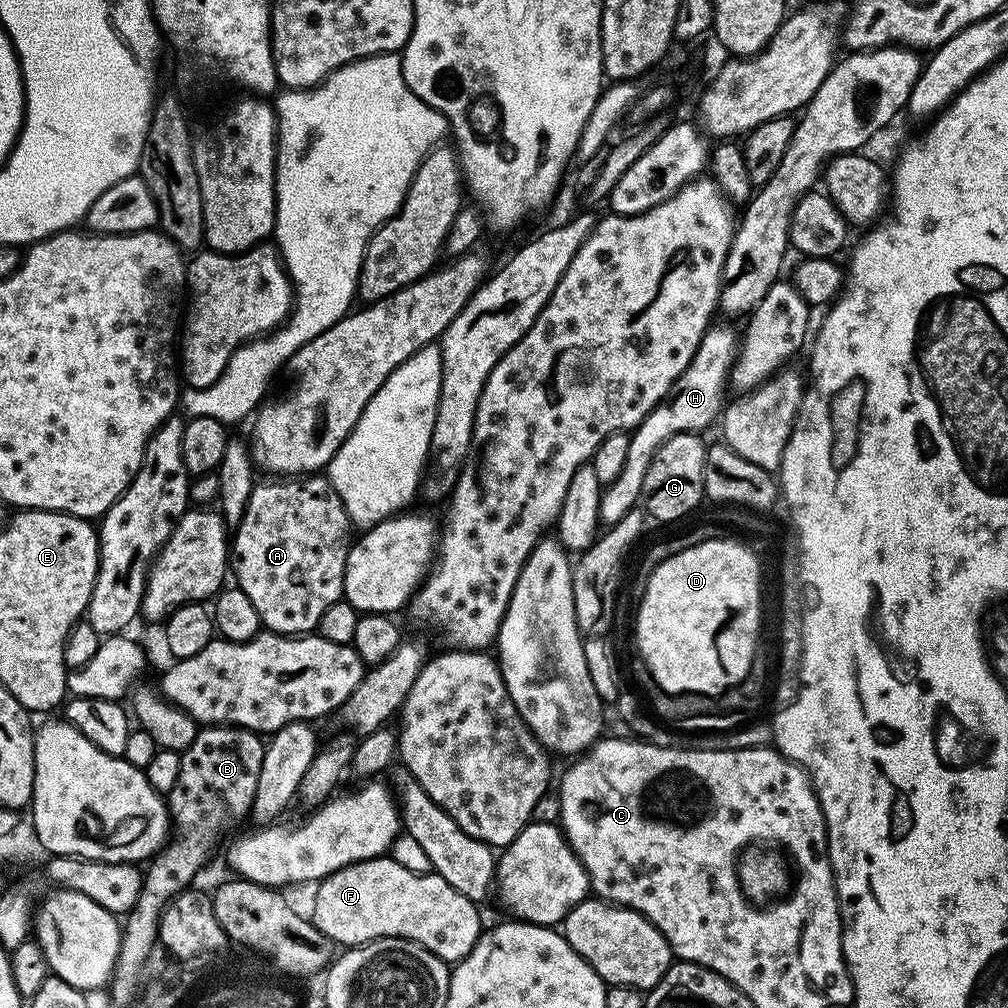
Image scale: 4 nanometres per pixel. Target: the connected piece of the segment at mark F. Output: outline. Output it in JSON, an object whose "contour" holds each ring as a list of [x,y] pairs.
{"contour":[[[388,854],[376,856],[372,860],[354,862],[319,881],[315,888],[316,897],[312,900],[310,919],[317,930],[336,946],[369,944],[371,940],[397,936],[426,946],[426,950],[430,950],[440,960],[455,962],[470,954],[474,942],[478,942],[482,931],[480,912],[476,909],[479,907],[473,900],[458,894],[458,890],[454,890],[454,886],[450,886],[446,878],[435,875],[431,871],[415,873],[414,870],[400,866]]]}

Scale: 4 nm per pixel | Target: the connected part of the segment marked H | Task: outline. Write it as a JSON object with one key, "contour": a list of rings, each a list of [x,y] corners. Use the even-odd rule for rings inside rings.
{"contour":[[[716,322],[705,332],[702,342],[690,362],[690,366],[686,366],[686,370],[682,370],[682,374],[672,383],[668,395],[661,400],[660,405],[650,414],[646,414],[646,418],[631,433],[630,454],[626,454],[626,466],[622,466],[622,474],[618,474],[618,478],[614,478],[614,482],[607,485],[600,494],[601,525],[614,525],[623,518],[628,511],[637,507],[638,501],[641,499],[640,491],[642,490],[642,482],[646,478],[646,470],[650,470],[652,455],[654,455],[671,436],[679,432],[694,432],[700,434],[703,433],[703,428],[710,427],[712,423],[713,427],[713,425],[717,423],[718,417],[721,415],[722,409],[726,404],[724,391],[729,391],[730,388],[732,364],[736,361],[737,351],[737,329],[735,332],[734,329],[727,328],[726,325]]]}

